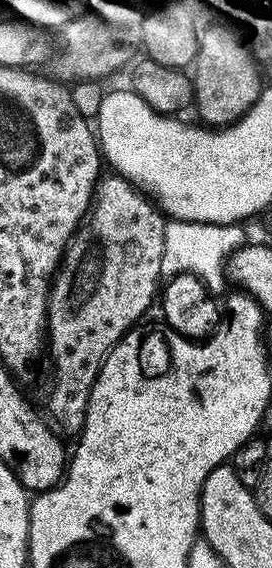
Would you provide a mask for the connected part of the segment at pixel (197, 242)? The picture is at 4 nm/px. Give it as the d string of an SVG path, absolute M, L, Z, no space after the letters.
M168 219L165 223L165 250L161 254L163 276L170 278L188 272L196 276L212 296L222 297L229 288L225 275L227 262L245 243L241 229L239 224L202 224L196 220Z

